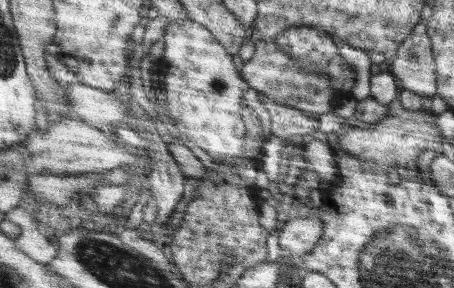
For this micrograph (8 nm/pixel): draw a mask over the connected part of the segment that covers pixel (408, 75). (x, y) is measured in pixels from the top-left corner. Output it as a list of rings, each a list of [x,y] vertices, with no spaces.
[[[426,22],[414,27],[398,48],[397,56],[388,63],[401,88],[432,98],[436,94],[436,66],[426,28]]]

